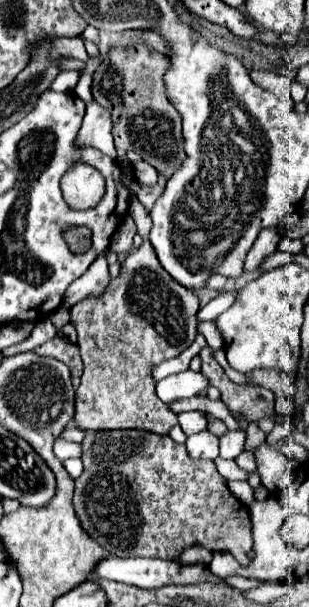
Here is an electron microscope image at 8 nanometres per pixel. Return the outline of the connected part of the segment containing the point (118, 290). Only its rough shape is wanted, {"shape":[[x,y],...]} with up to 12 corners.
{"shape":[[141,247],[71,307],[85,431],[169,435],[149,369],[195,339],[197,295]]}

